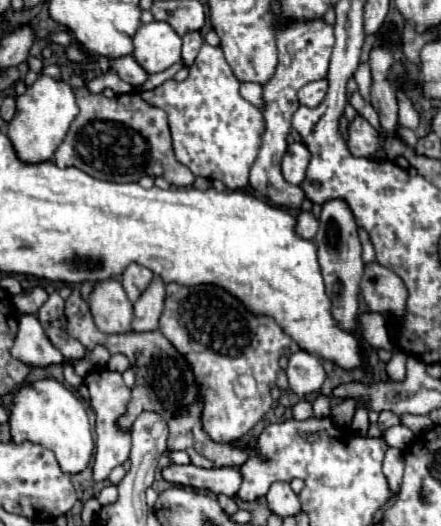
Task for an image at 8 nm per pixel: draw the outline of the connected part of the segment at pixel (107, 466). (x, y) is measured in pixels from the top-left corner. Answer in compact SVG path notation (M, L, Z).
M95 368L93 372L89 372L89 376L85 378L85 384L89 388L91 408L95 410L95 434L97 434L95 462L93 462L93 482L103 482L111 474L111 470L115 466L129 460L131 436L129 436L129 432L117 430L115 420L117 420L119 414L125 412L125 406L127 406L131 390L123 384L119 372L111 372L111 370L105 370L105 368Z

